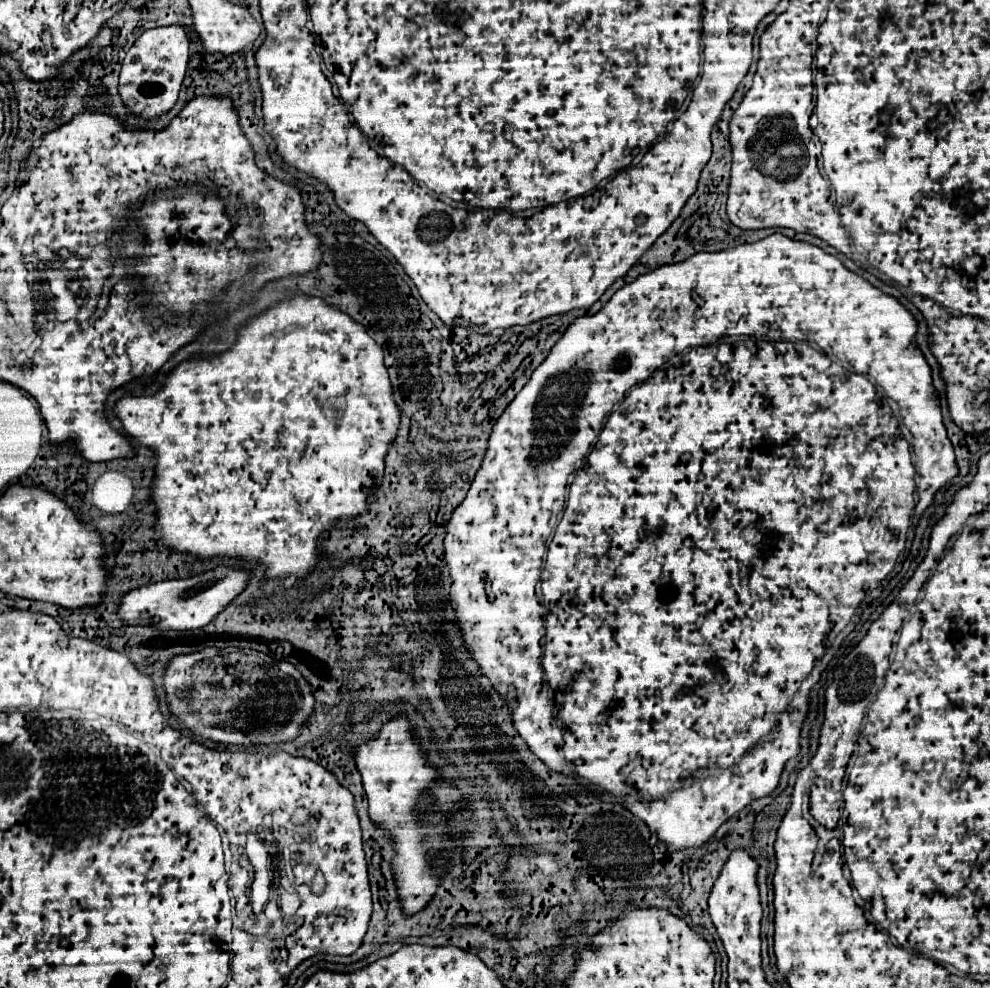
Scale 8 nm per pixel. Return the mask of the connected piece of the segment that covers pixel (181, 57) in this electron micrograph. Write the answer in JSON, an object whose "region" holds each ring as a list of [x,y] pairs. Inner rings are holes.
{"region":[[[182,25],[148,29],[126,53],[120,73],[120,95],[124,105],[142,119],[156,119],[170,111],[178,99],[188,63],[188,35]]]}

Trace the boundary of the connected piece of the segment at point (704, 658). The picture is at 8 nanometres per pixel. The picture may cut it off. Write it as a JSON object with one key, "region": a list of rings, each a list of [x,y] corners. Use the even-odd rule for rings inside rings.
{"region":[[[774,233],[774,235],[768,235],[768,237],[764,237],[764,239],[760,239],[760,241],[754,241],[754,243],[746,243],[746,245],[740,245],[740,247],[734,247],[734,249],[726,249],[726,251],[718,251],[718,253],[696,253],[696,255],[692,255],[692,257],[688,257],[688,259],[686,259],[686,261],[680,261],[680,263],[674,263],[674,265],[662,265],[662,267],[658,267],[658,269],[654,269],[654,271],[650,271],[650,273],[644,273],[644,275],[640,275],[640,277],[638,277],[638,279],[636,279],[636,281],[632,281],[632,283],[628,283],[628,285],[624,285],[624,287],[622,287],[622,289],[618,289],[618,291],[616,291],[616,293],[614,293],[614,297],[612,297],[612,299],[610,299],[610,301],[608,301],[608,303],[606,303],[606,305],[604,305],[604,307],[602,307],[602,309],[600,309],[600,311],[598,311],[598,313],[596,313],[596,315],[586,315],[586,317],[578,317],[578,319],[576,319],[576,321],[574,321],[574,323],[572,323],[572,325],[570,325],[570,327],[568,327],[568,329],[566,329],[566,333],[564,333],[564,335],[562,335],[562,337],[560,337],[560,341],[558,341],[558,343],[556,343],[556,345],[554,345],[554,347],[552,347],[552,351],[550,351],[550,353],[548,353],[548,357],[546,357],[546,359],[544,359],[544,361],[542,361],[542,365],[540,365],[540,367],[538,367],[538,369],[536,369],[536,371],[534,371],[534,373],[532,373],[532,377],[530,377],[530,381],[528,381],[528,383],[526,383],[526,385],[524,385],[524,389],[522,389],[522,391],[520,391],[520,393],[518,393],[518,395],[516,395],[516,397],[514,397],[514,401],[512,401],[512,403],[510,403],[510,405],[508,405],[508,409],[506,409],[506,411],[504,411],[504,415],[502,415],[502,417],[500,417],[500,419],[498,419],[498,421],[496,421],[496,425],[494,425],[494,429],[492,429],[492,435],[490,435],[490,439],[488,439],[488,451],[486,451],[486,457],[484,457],[484,461],[482,461],[482,467],[480,467],[480,471],[478,471],[478,473],[476,473],[476,477],[474,477],[474,481],[472,481],[472,485],[470,485],[470,491],[468,491],[468,495],[466,495],[466,499],[464,499],[464,501],[462,501],[462,503],[460,503],[460,505],[458,505],[458,507],[456,507],[456,509],[454,509],[454,513],[452,513],[452,519],[450,519],[450,521],[448,521],[448,525],[446,525],[446,531],[448,531],[448,533],[446,533],[446,539],[444,539],[444,549],[446,549],[446,563],[448,563],[448,569],[450,569],[450,577],[452,577],[452,581],[454,581],[454,583],[452,583],[452,605],[454,605],[454,609],[456,609],[456,613],[458,613],[458,623],[460,623],[460,627],[462,627],[462,633],[464,633],[464,639],[466,639],[466,647],[468,647],[468,649],[470,649],[470,653],[472,653],[472,655],[474,655],[474,659],[476,659],[476,661],[478,661],[478,665],[480,665],[480,667],[482,667],[482,671],[484,671],[484,675],[486,675],[486,677],[488,677],[488,679],[490,679],[490,681],[492,681],[492,683],[494,683],[494,687],[496,687],[496,689],[498,689],[498,693],[500,693],[500,695],[502,695],[502,699],[504,699],[504,701],[506,701],[506,703],[508,703],[508,701],[510,701],[510,703],[512,703],[512,715],[514,715],[514,727],[516,727],[516,729],[518,729],[518,731],[520,731],[520,737],[522,737],[522,739],[524,739],[524,741],[526,741],[526,743],[528,743],[528,747],[530,747],[530,751],[532,751],[532,753],[534,753],[534,755],[538,755],[538,757],[540,757],[540,759],[544,759],[544,763],[546,763],[546,765],[548,765],[548,767],[550,767],[550,769],[554,769],[554,771],[558,771],[558,773],[564,773],[564,775],[574,775],[574,773],[576,773],[576,775],[578,775],[578,777],[582,777],[582,779],[586,779],[586,781],[590,781],[590,783],[594,783],[594,785],[596,785],[596,787],[600,787],[600,789],[602,789],[602,791],[606,791],[606,793],[612,793],[612,795],[618,795],[618,797],[626,797],[626,795],[632,795],[632,797],[626,797],[626,799],[622,799],[622,803],[624,803],[624,805],[626,805],[626,807],[628,807],[628,809],[630,809],[630,811],[632,811],[632,813],[634,813],[634,815],[638,815],[638,817],[642,817],[642,819],[644,819],[644,821],[646,821],[646,825],[648,825],[648,827],[650,827],[650,831],[654,831],[654,833],[658,833],[658,837],[660,837],[660,839],[662,839],[662,841],[664,841],[664,843],[666,843],[666,845],[668,845],[668,849],[670,849],[670,851],[680,851],[680,849],[688,849],[688,847],[702,847],[702,845],[704,845],[704,843],[706,843],[706,841],[708,841],[708,839],[710,839],[710,837],[712,837],[712,835],[714,835],[714,833],[716,833],[716,829],[718,829],[718,827],[720,827],[720,825],[722,825],[722,823],[724,823],[724,821],[726,821],[726,819],[730,819],[730,817],[732,817],[732,815],[734,815],[734,813],[738,813],[738,811],[740,811],[740,809],[744,809],[744,807],[746,807],[746,805],[750,805],[750,803],[752,803],[752,801],[756,801],[756,799],[762,799],[762,797],[766,797],[766,795],[770,795],[770,793],[772,793],[772,791],[774,791],[774,789],[776,789],[776,787],[778,787],[778,781],[780,781],[780,773],[782,773],[782,765],[780,765],[780,767],[778,767],[778,765],[776,765],[776,763],[786,763],[786,761],[788,761],[788,759],[792,759],[792,757],[796,757],[796,755],[798,755],[798,751],[800,751],[800,727],[802,727],[802,723],[804,723],[804,719],[806,719],[806,713],[808,713],[808,712],[809,712],[809,700],[808,700],[808,694],[809,694],[809,693],[810,693],[810,691],[811,691],[811,689],[812,689],[812,688],[813,688],[813,686],[814,686],[814,685],[815,685],[815,684],[816,684],[816,683],[817,683],[817,682],[818,682],[818,681],[819,681],[819,680],[820,680],[820,678],[821,678],[821,674],[822,674],[822,671],[823,671],[823,670],[824,670],[824,666],[826,666],[826,665],[827,665],[827,664],[828,664],[828,663],[829,663],[829,662],[830,662],[830,661],[831,661],[831,659],[833,659],[833,657],[834,657],[834,656],[835,656],[835,655],[836,655],[836,654],[837,654],[837,652],[838,652],[838,650],[839,650],[839,648],[840,648],[840,645],[841,645],[841,643],[842,643],[842,642],[843,642],[843,640],[844,640],[844,639],[845,639],[845,638],[846,638],[846,636],[848,636],[848,635],[849,635],[849,634],[850,634],[850,633],[851,633],[851,632],[852,632],[852,631],[853,631],[853,630],[854,630],[854,628],[855,628],[855,626],[856,626],[856,625],[857,625],[857,623],[859,623],[859,621],[860,621],[860,616],[859,616],[859,614],[860,614],[860,613],[859,613],[859,609],[858,609],[858,608],[859,608],[859,607],[860,607],[860,605],[861,605],[861,603],[862,603],[862,601],[864,601],[864,597],[866,597],[866,595],[868,595],[868,593],[870,593],[870,591],[872,591],[872,589],[876,589],[876,587],[878,587],[878,585],[880,585],[880,581],[882,581],[882,579],[884,579],[884,577],[886,577],[886,575],[888,575],[888,573],[890,573],[890,571],[892,571],[892,567],[894,567],[894,563],[896,563],[896,557],[898,557],[898,555],[900,555],[900,551],[902,551],[902,549],[904,549],[904,541],[906,541],[906,533],[908,533],[908,529],[910,529],[910,517],[912,517],[912,513],[914,513],[914,475],[916,475],[916,477],[915,477],[915,483],[916,483],[916,492],[917,492],[917,494],[918,494],[918,499],[920,499],[920,505],[922,505],[922,507],[924,507],[924,509],[926,509],[926,507],[928,507],[928,505],[930,505],[930,501],[932,501],[932,497],[934,497],[934,493],[936,493],[936,491],[938,491],[938,489],[940,489],[940,487],[942,487],[942,485],[944,485],[944,483],[946,483],[946,481],[950,481],[950,479],[954,479],[954,477],[956,477],[956,475],[958,475],[958,467],[956,467],[956,459],[954,459],[954,447],[952,447],[952,443],[950,443],[950,439],[948,439],[948,437],[946,437],[946,427],[944,427],[944,423],[942,423],[942,409],[940,409],[940,401],[938,401],[938,399],[936,399],[936,391],[934,391],[934,385],[932,385],[932,375],[930,375],[930,365],[928,365],[928,363],[926,363],[926,359],[924,359],[924,355],[922,355],[922,353],[920,353],[920,349],[918,349],[918,347],[916,347],[916,341],[914,341],[914,331],[916,331],[916,321],[914,321],[914,317],[912,317],[912,315],[910,315],[910,311],[906,311],[906,309],[904,309],[904,307],[902,307],[902,305],[900,305],[900,303],[898,303],[898,301],[896,301],[896,299],[894,299],[894,297],[890,297],[890,295],[886,295],[886,293],[882,293],[882,291],[880,291],[880,289],[876,289],[876,287],[872,287],[872,285],[870,285],[870,283],[868,283],[868,281],[866,281],[866,279],[862,279],[862,277],[860,277],[860,275],[856,275],[856,273],[852,273],[852,271],[848,271],[848,269],[846,269],[846,267],[844,267],[844,265],[842,265],[842,263],[840,263],[840,261],[838,261],[838,259],[836,259],[836,257],[832,257],[832,255],[828,255],[828,253],[824,253],[824,251],[822,251],[822,249],[820,249],[820,247],[816,247],[816,245],[810,245],[810,243],[802,243],[802,241],[792,241],[792,239],[788,239],[788,237],[784,237],[784,235],[780,235],[780,233]],[[726,335],[748,335],[748,337],[756,337],[756,339],[724,339],[724,337],[726,337]],[[768,339],[786,339],[786,341],[790,341],[790,342],[798,342],[798,341],[808,341],[808,343],[786,343],[786,341],[768,341]],[[876,387],[877,387],[877,388],[878,388],[878,389],[882,389],[882,392],[883,392],[883,394],[884,394],[884,395],[886,395],[886,397],[888,397],[888,399],[894,399],[894,401],[896,401],[896,403],[898,403],[898,409],[900,409],[900,415],[902,415],[902,423],[906,423],[906,427],[908,427],[908,431],[910,431],[910,433],[912,433],[912,437],[914,437],[914,447],[913,447],[913,446],[912,446],[912,448],[913,448],[913,450],[912,450],[912,461],[910,461],[910,447],[908,447],[908,443],[900,443],[900,439],[892,439],[892,437],[888,437],[888,434],[889,434],[889,435],[892,435],[892,436],[894,436],[894,435],[895,435],[895,434],[896,434],[896,433],[897,433],[897,430],[898,430],[898,425],[899,425],[899,424],[898,424],[898,422],[897,422],[897,420],[896,420],[896,419],[895,419],[895,418],[894,418],[894,417],[892,417],[892,416],[893,416],[893,415],[892,415],[892,413],[890,413],[890,407],[886,407],[886,399],[884,399],[884,397],[882,397],[882,393],[880,393],[880,391],[878,391],[878,389],[876,389]],[[584,457],[586,457],[586,461],[584,461],[584,467],[582,467],[582,469],[580,469],[580,471],[578,471],[578,473],[576,473],[576,479],[574,479],[574,483],[572,483],[572,487],[570,487],[570,499],[568,499],[568,511],[564,511],[564,507],[566,507],[566,497],[568,497],[568,483],[570,483],[570,477],[572,477],[572,473],[574,473],[574,465],[576,465],[576,461],[578,461],[578,459],[584,459]],[[562,511],[564,511],[564,519],[562,519],[562,521],[560,521],[560,523],[558,523],[558,515],[560,515],[560,513],[562,513]],[[722,757],[724,757],[724,767],[728,767],[728,769],[726,769],[726,771],[720,771],[720,767],[714,767],[714,765],[716,765],[716,761],[718,761],[718,765],[720,765],[720,761],[722,761]],[[702,771],[708,771],[708,773],[706,773],[706,775],[704,775],[704,777],[702,777],[702,779],[696,779],[696,777],[698,777],[698,775],[700,775],[700,773],[702,773]]]}

